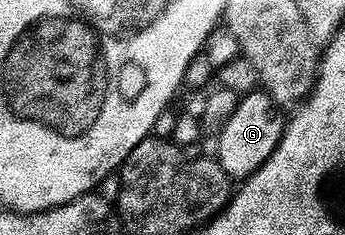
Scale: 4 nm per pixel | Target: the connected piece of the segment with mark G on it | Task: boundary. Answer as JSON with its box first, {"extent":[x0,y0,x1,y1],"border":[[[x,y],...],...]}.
{"extent":[215,91,285,177],"border":[[[257,91],[243,94],[234,115],[230,115],[226,127],[222,127],[222,131],[215,138],[215,160],[219,161],[222,171],[226,171],[228,177],[249,177],[251,173],[258,171],[258,167],[262,167],[262,163],[266,163],[266,159],[270,159],[274,147],[278,147],[285,124],[285,114],[280,106],[272,102],[268,93]]]}

